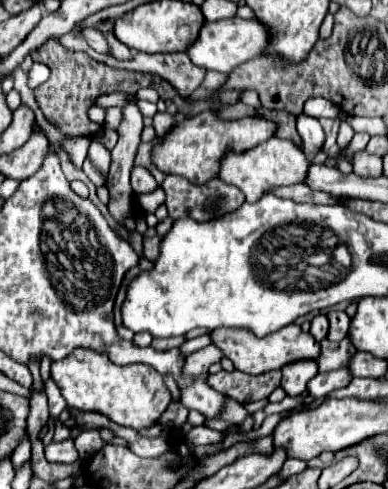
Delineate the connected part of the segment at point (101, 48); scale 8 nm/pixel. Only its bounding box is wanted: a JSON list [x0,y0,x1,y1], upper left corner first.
[82,24,110,56]

